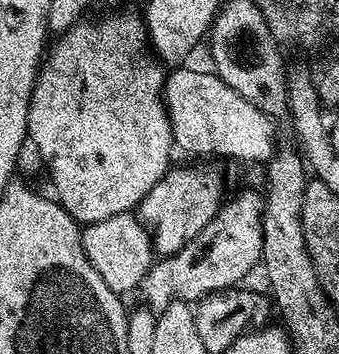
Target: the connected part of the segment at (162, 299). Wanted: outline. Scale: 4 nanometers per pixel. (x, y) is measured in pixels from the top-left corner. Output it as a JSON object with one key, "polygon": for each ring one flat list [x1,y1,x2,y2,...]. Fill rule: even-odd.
{"polygon":[[244,190,236,194,232,202,225,201,220,211,186,244,177,254,169,254,153,261,138,287,138,294,144,297,143,305,153,312,165,310,172,302,187,302,195,304,207,294,214,294,218,290,230,290,241,285,240,282,252,269,261,265,264,253,262,252,262,220,264,219,264,199,259,193]]}

